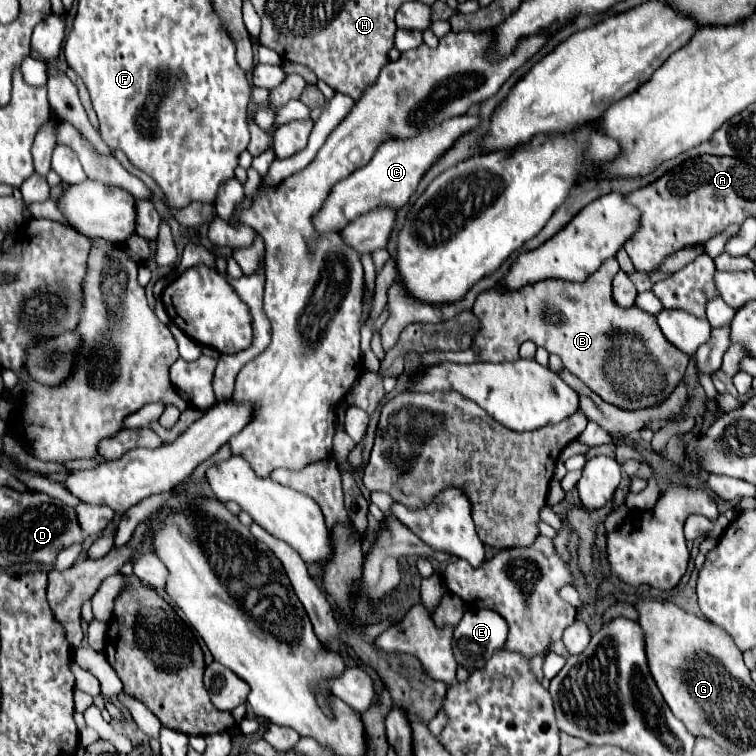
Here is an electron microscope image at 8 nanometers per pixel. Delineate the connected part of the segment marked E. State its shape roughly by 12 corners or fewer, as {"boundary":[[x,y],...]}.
{"boundary":[[490,608],[466,610],[454,628],[454,656],[482,668],[508,636]]}

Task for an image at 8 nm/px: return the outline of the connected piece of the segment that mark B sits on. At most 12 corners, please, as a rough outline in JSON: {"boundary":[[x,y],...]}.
{"boundary":[[610,258],[584,282],[490,288],[482,362],[532,340],[608,404],[664,400],[690,358],[618,308]]}

